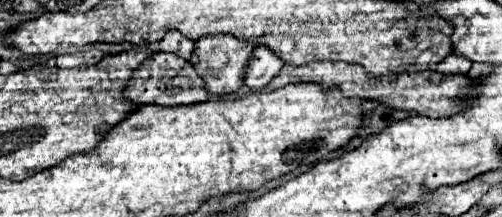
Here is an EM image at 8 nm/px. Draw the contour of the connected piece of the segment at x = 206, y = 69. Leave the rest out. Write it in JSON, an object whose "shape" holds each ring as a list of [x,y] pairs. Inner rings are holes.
{"shape":[[[207,35],[197,41],[191,63],[195,65],[195,71],[205,77],[203,81],[211,93],[227,95],[243,87],[245,69],[247,69],[253,49],[255,49],[253,41],[243,41],[243,39],[237,39],[235,35]]]}

